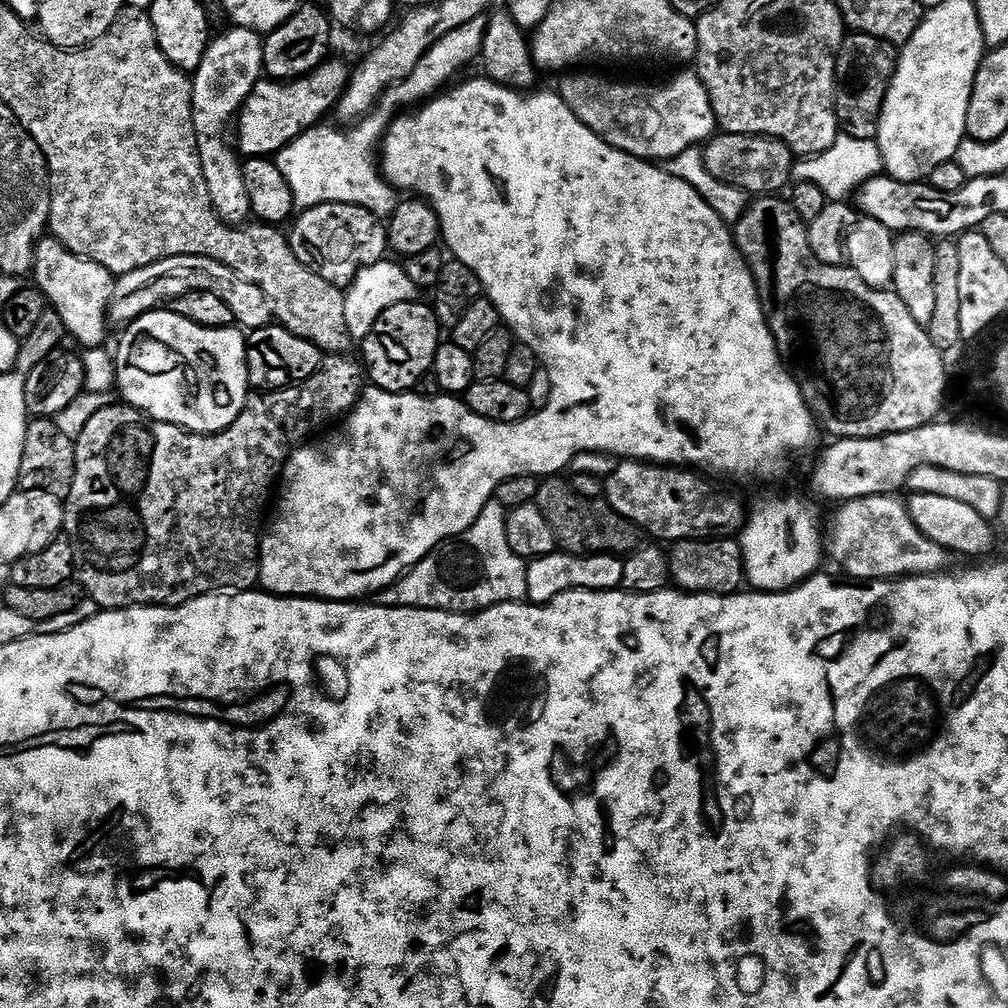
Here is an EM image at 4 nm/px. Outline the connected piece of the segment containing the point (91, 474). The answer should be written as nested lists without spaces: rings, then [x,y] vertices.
[[[328,354],[323,357],[323,364],[314,375],[295,386],[281,388],[279,391],[265,391],[249,399],[248,405],[238,414],[238,418],[224,432],[187,432],[177,424],[156,420],[147,416],[132,405],[123,402],[106,406],[94,414],[86,424],[80,437],[76,438],[76,483],[72,485],[70,504],[80,511],[80,536],[82,556],[86,563],[79,569],[78,576],[87,595],[100,604],[101,609],[134,608],[137,606],[175,606],[184,604],[208,592],[221,590],[252,590],[260,583],[260,541],[262,525],[265,523],[264,511],[269,511],[278,488],[278,481],[284,471],[289,456],[309,439],[315,428],[328,424],[331,420],[339,421],[347,417],[353,406],[360,401],[366,387],[366,368],[359,359],[351,360],[348,354]]]

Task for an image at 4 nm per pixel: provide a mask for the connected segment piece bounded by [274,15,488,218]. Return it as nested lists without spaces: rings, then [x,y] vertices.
[[[483,15],[458,26],[458,30],[450,30],[450,34],[438,38],[438,42],[434,42],[434,46],[422,54],[418,66],[414,66],[408,77],[384,91],[365,116],[347,126],[340,126],[344,128],[308,128],[283,150],[275,153],[276,165],[278,170],[282,170],[286,182],[290,182],[297,209],[313,208],[319,204],[353,204],[381,218],[391,218],[398,203],[398,192],[385,180],[378,163],[378,149],[388,135],[388,128],[405,110],[415,109],[447,89],[471,60],[480,60],[487,26],[488,16]]]

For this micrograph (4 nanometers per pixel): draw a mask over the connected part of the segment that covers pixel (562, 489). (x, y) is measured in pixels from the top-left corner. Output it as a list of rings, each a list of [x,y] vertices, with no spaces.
[[[548,478],[541,483],[535,503],[540,505],[546,522],[556,535],[557,545],[563,551],[573,554],[631,554],[641,547],[641,529],[631,520],[622,518],[608,505],[607,499],[584,498],[578,494],[572,483],[564,478]]]

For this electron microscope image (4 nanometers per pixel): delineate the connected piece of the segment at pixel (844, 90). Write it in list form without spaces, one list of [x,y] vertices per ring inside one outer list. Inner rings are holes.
[[[852,32],[845,39],[838,61],[836,109],[840,111],[843,127],[858,139],[876,140],[880,135],[880,115],[896,73],[897,59],[897,45],[888,40],[865,32]]]

